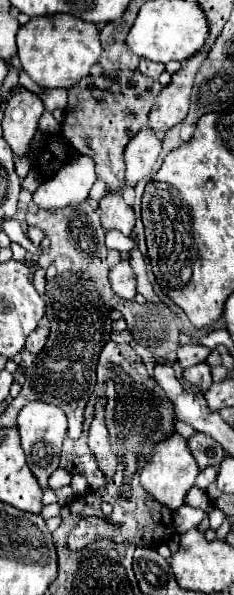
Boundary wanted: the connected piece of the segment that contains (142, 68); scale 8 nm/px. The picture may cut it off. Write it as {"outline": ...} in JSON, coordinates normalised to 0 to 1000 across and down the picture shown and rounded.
{"outline":[[[603,101],[603,108],[594,108],[594,121],[620,128],[645,128],[645,131],[679,131],[697,118],[705,118],[697,108],[671,108],[645,101]]]}

